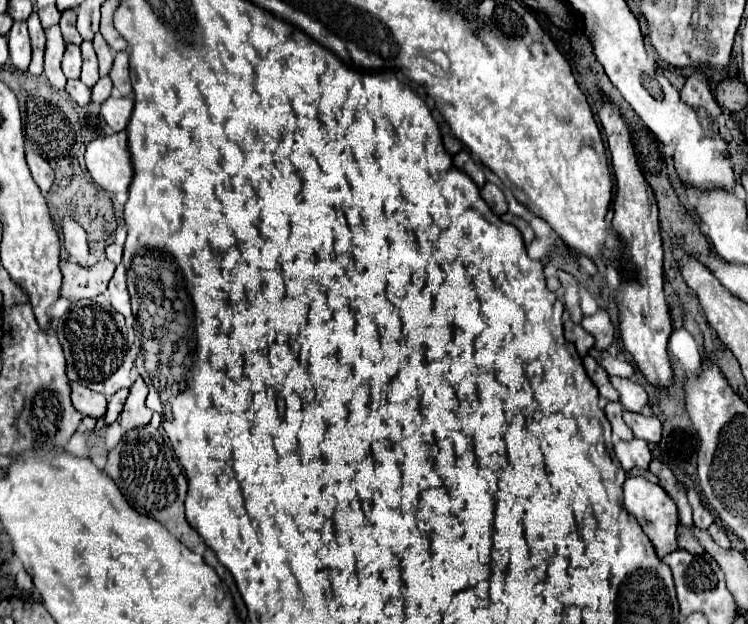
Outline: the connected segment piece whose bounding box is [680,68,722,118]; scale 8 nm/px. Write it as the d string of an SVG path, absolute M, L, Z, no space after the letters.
M696 68L696 72L686 80L680 96L686 104L690 104L694 108L702 106L708 112L708 116L712 116L712 118L716 118L722 112L710 90L710 80L708 80L704 68Z

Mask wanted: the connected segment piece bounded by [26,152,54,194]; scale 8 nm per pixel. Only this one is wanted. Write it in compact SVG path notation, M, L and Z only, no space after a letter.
M28 152L28 154L26 154L26 160L28 160L28 166L30 166L30 172L32 172L34 182L38 184L40 192L42 192L42 194L46 194L46 192L50 190L50 186L52 186L54 170L52 170L52 168L50 168L50 164L48 164L42 156L38 156L38 154Z

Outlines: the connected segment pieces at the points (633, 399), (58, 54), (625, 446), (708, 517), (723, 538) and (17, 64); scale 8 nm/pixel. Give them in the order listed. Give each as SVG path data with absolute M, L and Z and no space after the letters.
M610 378L610 382L618 390L620 402L626 410L642 412L642 408L648 404L648 394L640 384L636 384L628 378Z
M50 26L46 28L46 56L44 56L44 74L48 76L50 84L56 88L64 88L62 82L66 84L66 76L62 74L60 62L62 62L62 54L66 48L66 42L62 38L60 26Z
M634 438L630 442L622 442L622 440L616 442L614 452L616 452L616 458L620 460L620 464L626 472L632 470L634 466L648 468L650 458L652 458L648 444L644 440L638 440L638 438Z
M688 488L688 500L690 500L690 506L692 506L692 510L694 510L694 526L706 530L706 528L714 522L714 516L710 514L708 508L702 506L700 496L698 496L692 488Z
M712 524L710 528L708 528L708 532L710 532L710 536L712 536L712 540L718 544L718 546L722 546L722 548L730 548L730 540L728 540L728 536L726 536L726 532L720 528L720 526L716 526L716 524Z
M14 22L14 26L8 32L8 44L10 44L10 62L14 64L14 68L26 72L30 64L30 38L26 22Z

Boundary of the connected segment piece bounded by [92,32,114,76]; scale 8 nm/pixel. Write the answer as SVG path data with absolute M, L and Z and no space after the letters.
M98 32L92 40L94 44L94 50L96 50L96 56L98 56L98 62L100 62L100 76L106 76L110 72L110 66L112 66L112 60L114 60L114 54L110 50L110 46L104 42L102 34Z

